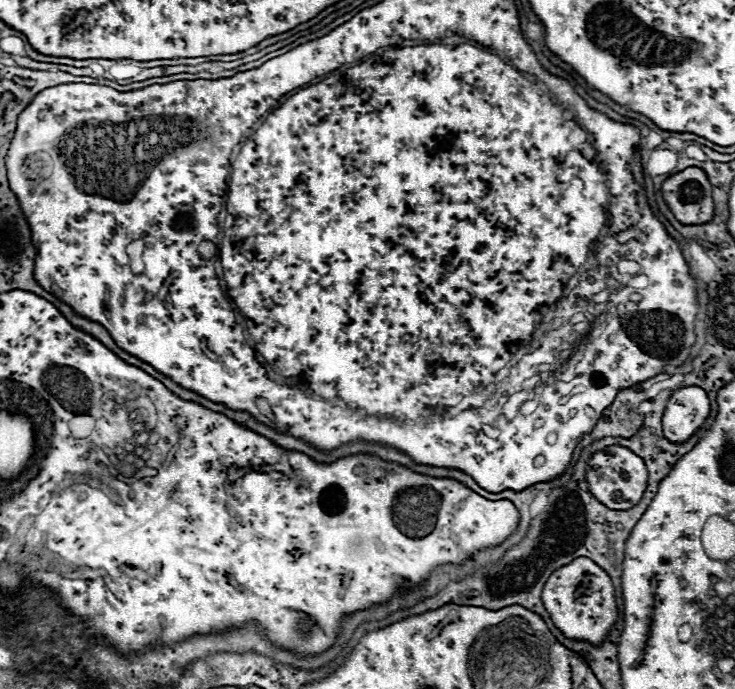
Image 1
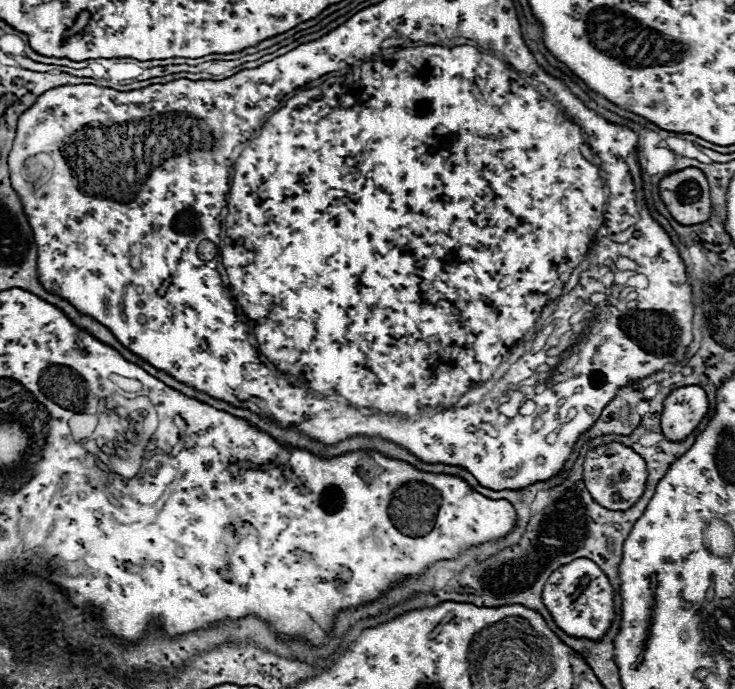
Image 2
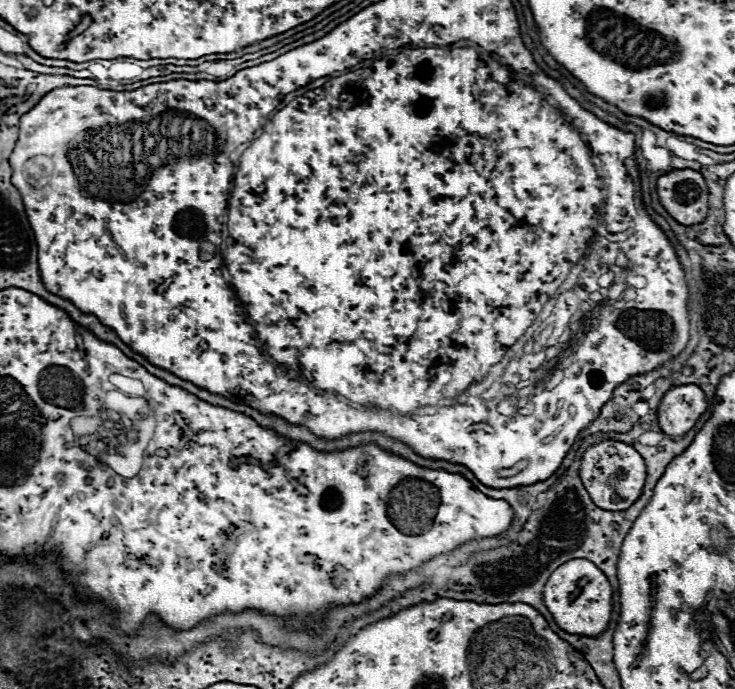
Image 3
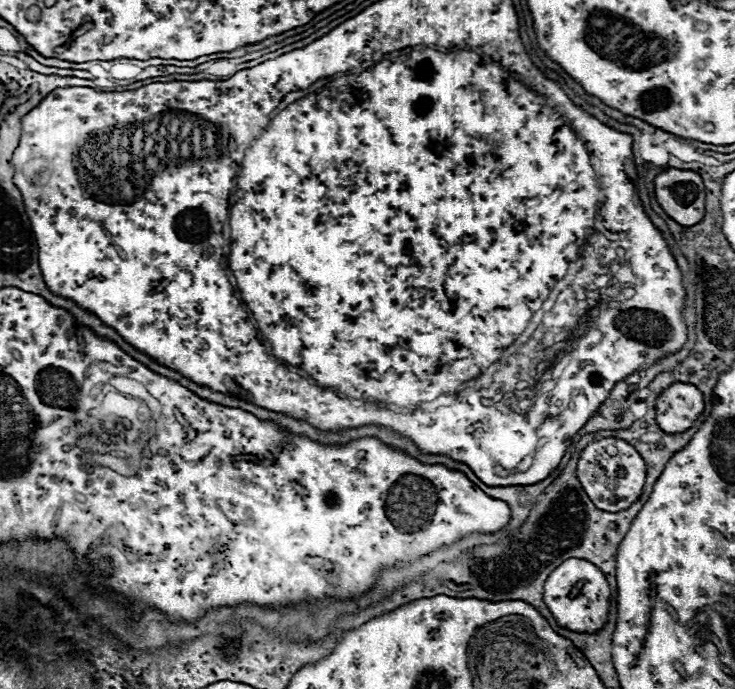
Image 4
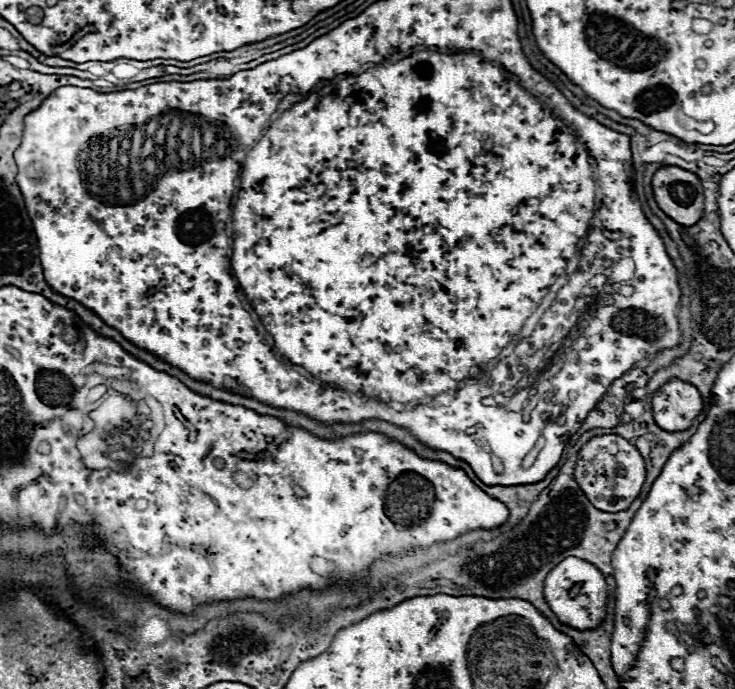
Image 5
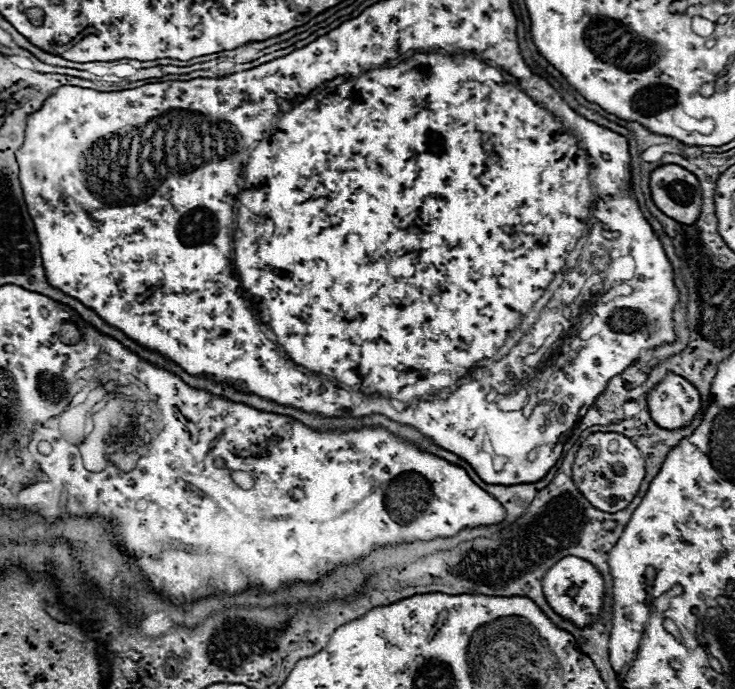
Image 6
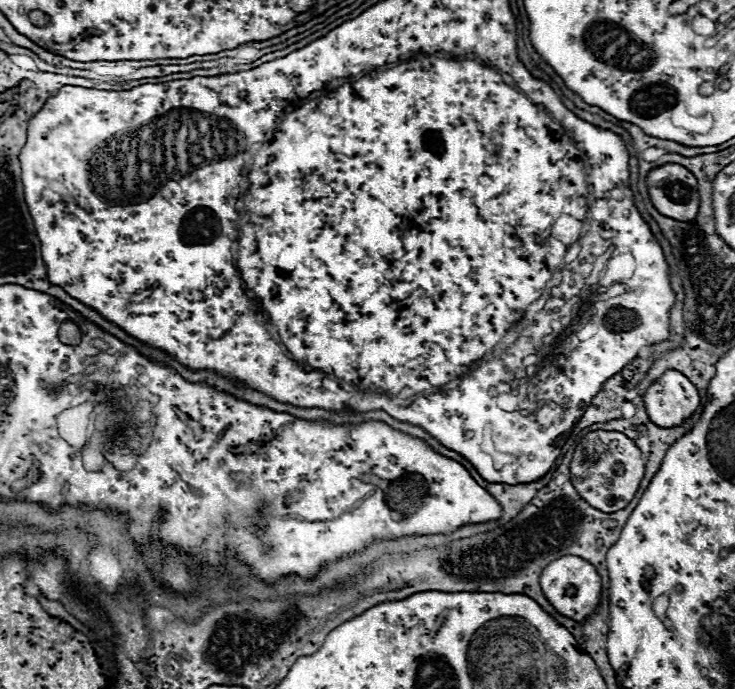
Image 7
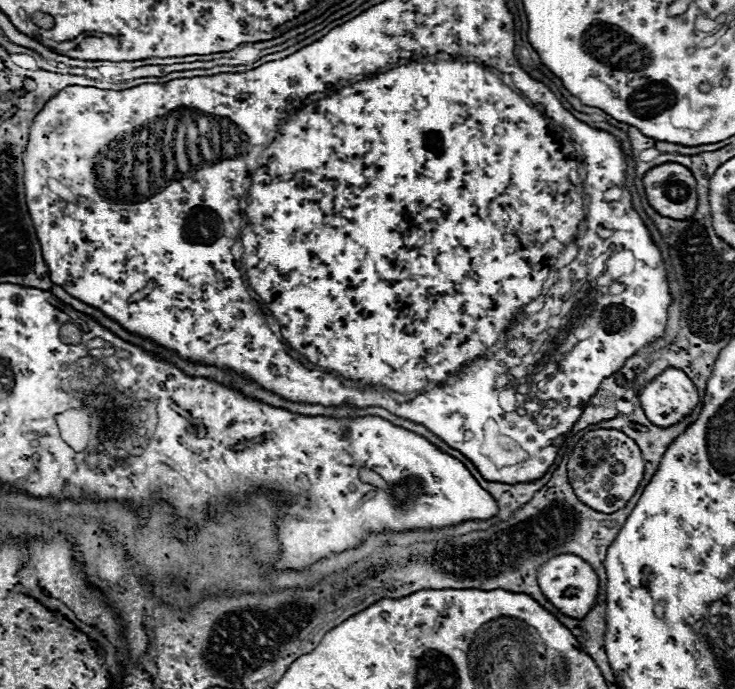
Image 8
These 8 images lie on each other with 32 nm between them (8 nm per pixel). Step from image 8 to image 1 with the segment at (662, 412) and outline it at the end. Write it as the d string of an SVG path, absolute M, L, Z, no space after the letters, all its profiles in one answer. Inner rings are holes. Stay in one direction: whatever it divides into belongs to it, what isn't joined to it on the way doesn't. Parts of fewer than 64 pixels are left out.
M686 386L674 390L674 394L668 398L662 416L664 436L670 442L684 442L702 426L708 414L710 414L710 400L702 388Z

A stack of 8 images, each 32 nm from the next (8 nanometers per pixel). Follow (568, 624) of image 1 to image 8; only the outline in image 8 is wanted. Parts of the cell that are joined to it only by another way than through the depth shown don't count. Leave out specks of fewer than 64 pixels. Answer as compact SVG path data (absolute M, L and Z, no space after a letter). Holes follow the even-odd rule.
M558 554L558 556L552 556L550 560L546 560L538 568L538 586L542 588L544 596L560 612L566 612L566 616L574 616L574 618L586 616L598 594L598 578L596 578L594 570L582 558L578 558L574 554Z

